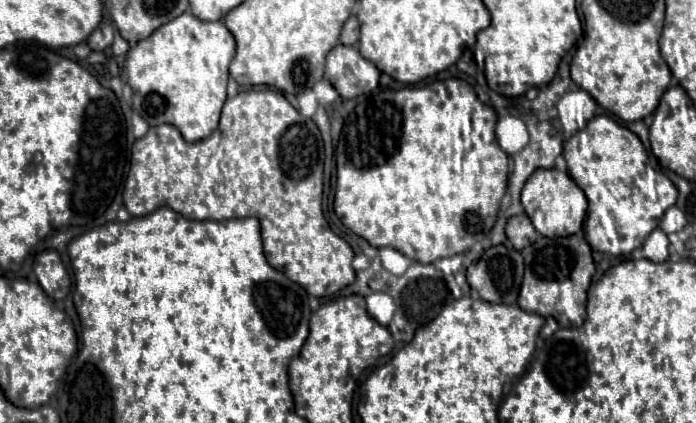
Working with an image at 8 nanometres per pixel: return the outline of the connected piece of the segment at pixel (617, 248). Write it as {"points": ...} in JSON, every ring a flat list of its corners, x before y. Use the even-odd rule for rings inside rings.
{"points":[[608,115,590,119,584,131,568,139,564,159,570,177,586,193,588,210,584,232,594,251,624,255,640,249,644,239,656,229,664,211,676,203,678,189,660,169,650,165,638,135,618,125]]}

